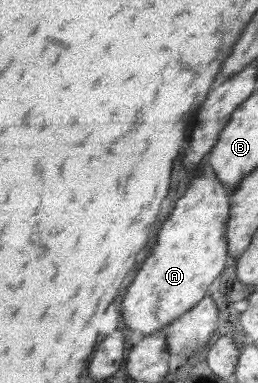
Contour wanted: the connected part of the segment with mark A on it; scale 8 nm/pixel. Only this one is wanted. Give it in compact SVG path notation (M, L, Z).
M200 175L190 181L184 195L176 200L176 205L162 223L162 229L158 231L158 239L156 239L156 245L152 247L152 253L144 259L140 271L137 271L123 295L124 299L120 301L120 317L126 329L138 331L142 337L146 337L188 312L188 309L191 309L208 293L206 287L219 277L226 261L225 225L230 206L228 199L229 192L216 180L216 175L211 177Z

